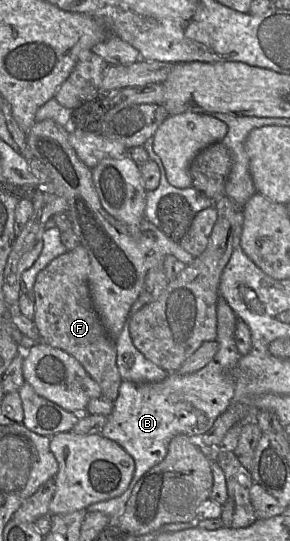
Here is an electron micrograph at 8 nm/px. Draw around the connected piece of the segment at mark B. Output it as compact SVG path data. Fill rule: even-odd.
M219 298L217 305L217 342L219 348L212 360L199 371L179 375L169 373L167 378L160 382L128 382L122 381L119 387L119 394L114 401L114 408L107 418L107 422L100 434L118 443L135 462L133 478L123 494L116 498L93 503L86 508L86 512L99 511L110 519L117 519L123 514L125 505L132 493L133 488L139 479L152 467L160 463L167 454L171 440L177 435L187 435L197 439L200 435L208 431L215 420L226 411L233 402L235 382L231 371L235 370L241 357L235 345L234 332L238 317L233 312L224 298Z

